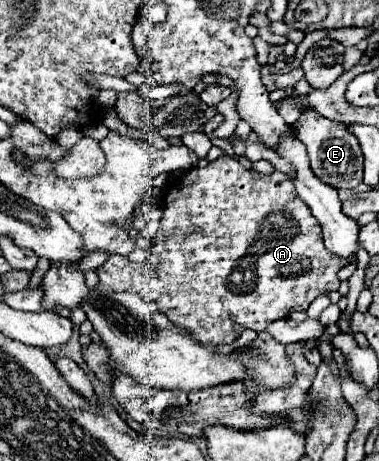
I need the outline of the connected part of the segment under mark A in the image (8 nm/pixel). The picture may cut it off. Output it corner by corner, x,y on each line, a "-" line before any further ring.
222,155
204,169
188,169
166,187
164,215
152,239
150,257
144,263
134,263
128,257
110,255
106,263
96,269
100,291
132,291
158,303
158,309
172,323
186,329
198,343
212,347
236,339
234,323
260,333
270,321
284,319
290,311
306,311
318,295
338,289
338,271
346,263
330,255
324,247
320,223
316,223
308,205
294,193
286,173
274,171
260,179
250,169
242,167
236,157

